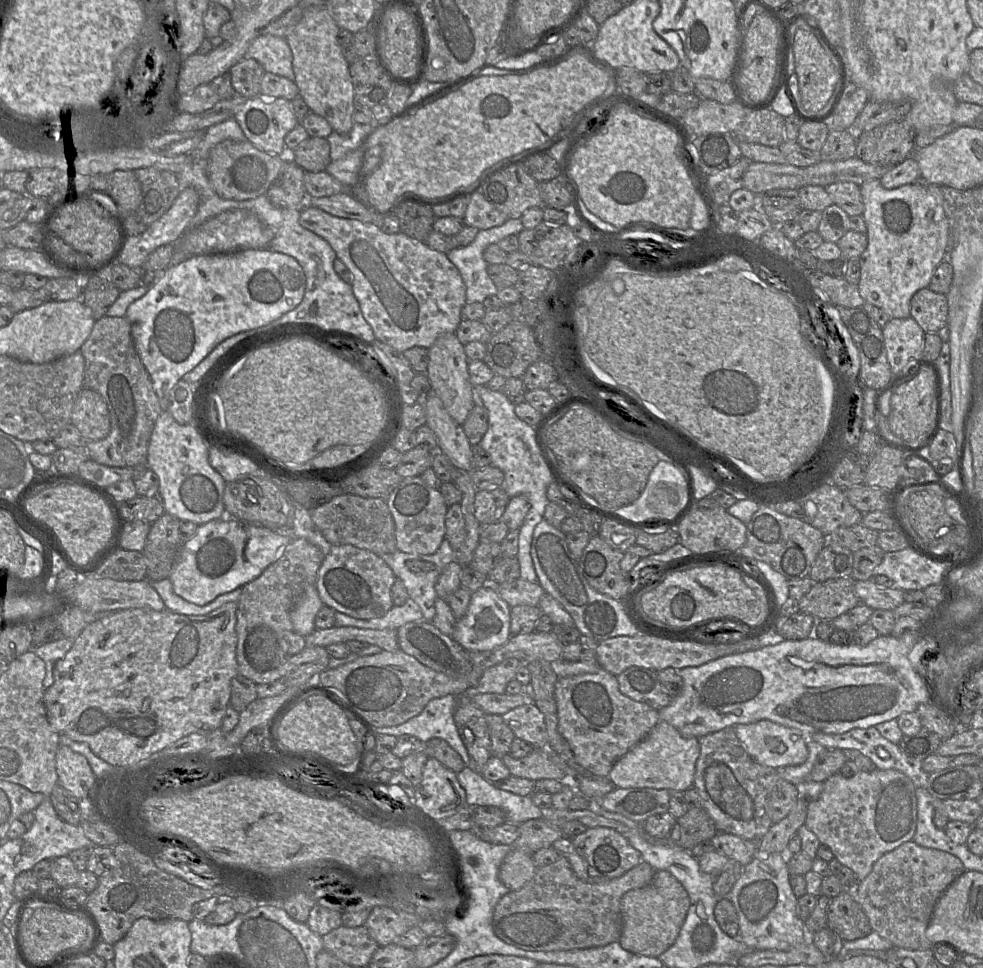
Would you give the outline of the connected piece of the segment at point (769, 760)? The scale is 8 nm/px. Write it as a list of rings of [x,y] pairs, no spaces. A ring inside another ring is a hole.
[[[767,719],[734,728],[748,754],[759,764],[782,769],[801,764],[808,757],[806,736],[799,729]]]

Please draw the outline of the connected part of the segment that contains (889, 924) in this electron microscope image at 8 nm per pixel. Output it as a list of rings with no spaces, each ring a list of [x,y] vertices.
[[[907,841],[882,855],[868,876],[856,883],[854,895],[867,915],[871,928],[893,946],[909,950],[931,949],[925,931],[934,906],[948,886],[966,870],[956,856]]]

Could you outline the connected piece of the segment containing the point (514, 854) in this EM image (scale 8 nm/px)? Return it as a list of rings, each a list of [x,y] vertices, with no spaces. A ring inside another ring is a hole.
[[[511,848],[499,867],[498,878],[510,891],[517,891],[533,878],[537,869],[532,855]]]

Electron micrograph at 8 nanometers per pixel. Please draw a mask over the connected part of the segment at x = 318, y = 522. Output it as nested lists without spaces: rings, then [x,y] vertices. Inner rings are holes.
[[[343,493],[309,512],[318,530],[331,545],[353,545],[379,557],[397,550],[394,520],[384,499]]]

